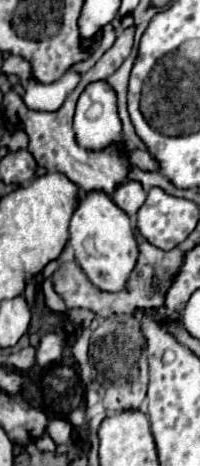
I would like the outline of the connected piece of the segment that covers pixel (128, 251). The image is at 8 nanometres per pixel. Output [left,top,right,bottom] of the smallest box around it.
[70,190,138,292]

